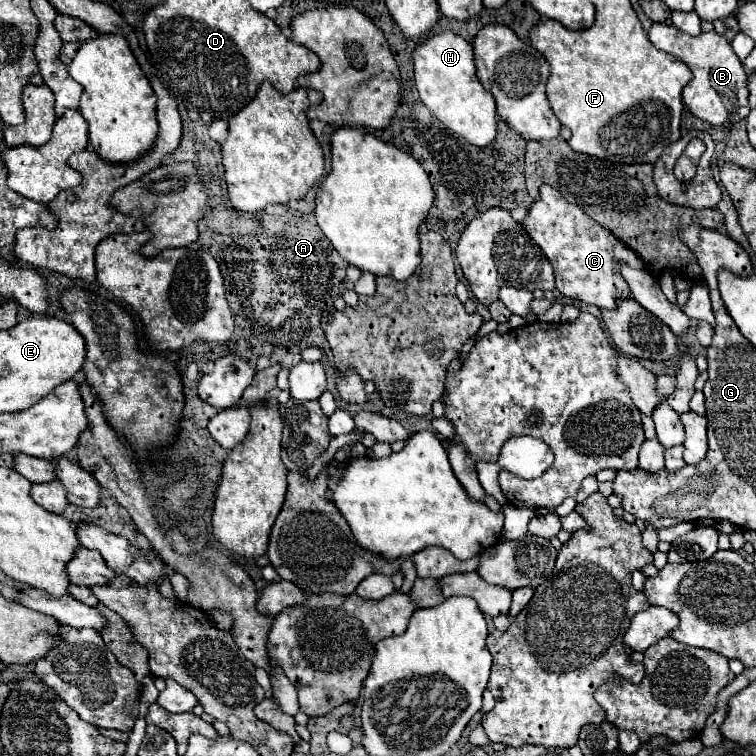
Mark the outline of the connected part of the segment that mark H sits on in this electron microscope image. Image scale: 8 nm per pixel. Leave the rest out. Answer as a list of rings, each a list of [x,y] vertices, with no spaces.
[[[443,31],[433,37],[427,37],[413,51],[413,69],[421,101],[443,125],[447,125],[447,129],[459,133],[463,139],[477,147],[485,147],[495,139],[495,101],[491,93],[483,89],[475,75],[473,47],[469,41],[465,41],[453,31]]]

